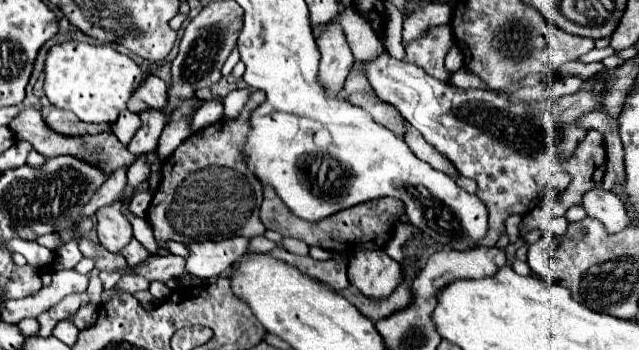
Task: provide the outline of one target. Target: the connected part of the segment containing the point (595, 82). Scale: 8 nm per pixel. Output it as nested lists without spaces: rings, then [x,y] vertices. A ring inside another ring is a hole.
[[[380,53],[372,61],[366,63],[354,63],[350,71],[362,71],[374,91],[378,93],[380,99],[390,101],[396,105],[396,109],[402,113],[404,119],[408,119],[428,143],[432,143],[438,151],[442,151],[448,159],[454,161],[456,169],[460,175],[470,177],[478,183],[476,195],[486,203],[488,207],[488,235],[480,245],[496,245],[498,235],[504,229],[504,221],[508,215],[526,215],[532,211],[542,195],[546,191],[564,191],[570,183],[570,175],[562,171],[562,165],[574,157],[576,145],[586,137],[588,129],[580,127],[580,117],[584,117],[588,111],[600,109],[600,101],[604,99],[604,93],[608,89],[608,79],[610,71],[614,69],[604,69],[602,71],[602,81],[592,77],[592,87],[590,89],[580,89],[572,95],[564,95],[558,101],[512,101],[508,97],[508,91],[490,91],[490,89],[460,89],[452,83],[446,81],[436,81],[432,75],[425,73],[420,67],[402,63],[394,59],[390,53]]]

